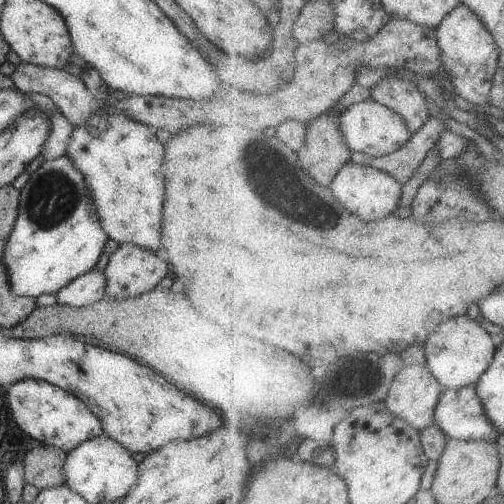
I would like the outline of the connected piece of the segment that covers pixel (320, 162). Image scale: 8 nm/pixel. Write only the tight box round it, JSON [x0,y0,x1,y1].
[299,108,353,187]

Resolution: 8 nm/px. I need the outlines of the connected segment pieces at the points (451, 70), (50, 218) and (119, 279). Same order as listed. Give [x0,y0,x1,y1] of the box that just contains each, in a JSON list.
[[437,3,502,105],[2,155,108,298],[106,244,172,300]]

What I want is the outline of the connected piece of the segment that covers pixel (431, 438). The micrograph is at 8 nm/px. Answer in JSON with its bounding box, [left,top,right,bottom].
[421,423,450,490]

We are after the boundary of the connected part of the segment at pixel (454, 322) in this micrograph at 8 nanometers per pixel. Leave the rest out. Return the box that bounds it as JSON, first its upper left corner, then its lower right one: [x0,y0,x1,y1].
[426,315,499,389]

